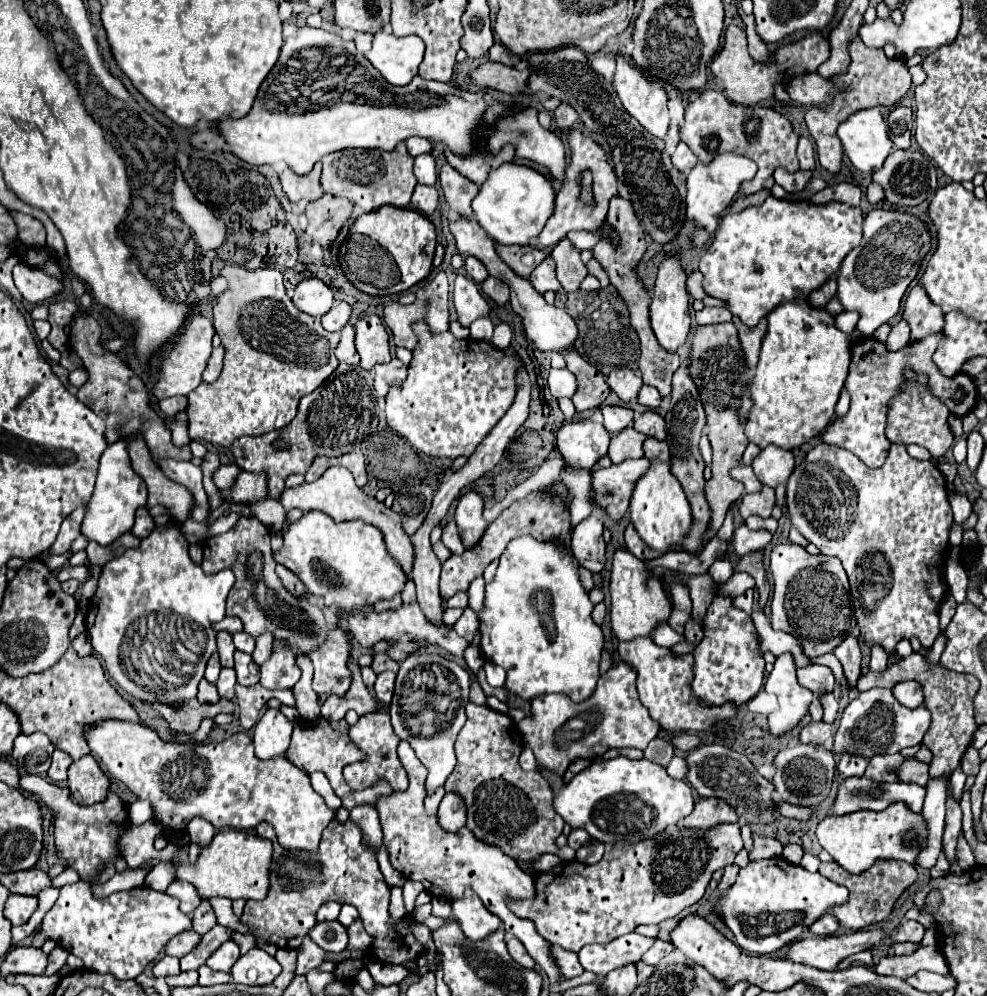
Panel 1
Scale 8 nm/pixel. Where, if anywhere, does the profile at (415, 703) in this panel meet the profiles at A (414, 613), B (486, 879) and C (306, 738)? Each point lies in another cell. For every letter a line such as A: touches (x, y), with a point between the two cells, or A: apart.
A: touches (411, 654)
B: touches (418, 761)
C: apart

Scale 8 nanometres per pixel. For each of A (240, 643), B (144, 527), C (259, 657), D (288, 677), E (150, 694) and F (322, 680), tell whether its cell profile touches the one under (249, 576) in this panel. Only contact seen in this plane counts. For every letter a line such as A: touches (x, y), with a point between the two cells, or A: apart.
A: touches (248, 633)
B: apart
C: touches (270, 633)
D: touches (287, 646)
E: touches (229, 589)
F: touches (324, 640)

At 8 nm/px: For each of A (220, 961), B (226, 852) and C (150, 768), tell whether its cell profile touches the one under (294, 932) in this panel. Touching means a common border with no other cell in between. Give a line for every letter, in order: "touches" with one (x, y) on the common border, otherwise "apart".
A: apart
B: touches (265, 895)
C: touches (326, 826)

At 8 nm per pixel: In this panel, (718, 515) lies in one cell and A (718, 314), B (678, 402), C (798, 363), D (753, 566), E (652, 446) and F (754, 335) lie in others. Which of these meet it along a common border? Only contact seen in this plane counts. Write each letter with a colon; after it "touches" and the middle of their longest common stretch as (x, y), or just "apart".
A: touches (715, 323)
B: touches (698, 394)
C: touches (745, 433)
D: apart
E: apart
F: touches (741, 345)

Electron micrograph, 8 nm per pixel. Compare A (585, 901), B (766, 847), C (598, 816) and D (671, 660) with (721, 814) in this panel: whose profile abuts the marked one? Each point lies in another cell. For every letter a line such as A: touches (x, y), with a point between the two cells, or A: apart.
A: touches (708, 828)
B: apart
C: touches (689, 813)
D: apart

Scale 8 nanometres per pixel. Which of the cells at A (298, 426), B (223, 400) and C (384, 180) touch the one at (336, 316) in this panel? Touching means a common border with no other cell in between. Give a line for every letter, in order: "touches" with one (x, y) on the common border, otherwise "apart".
A: apart
B: touches (325, 328)
C: apart

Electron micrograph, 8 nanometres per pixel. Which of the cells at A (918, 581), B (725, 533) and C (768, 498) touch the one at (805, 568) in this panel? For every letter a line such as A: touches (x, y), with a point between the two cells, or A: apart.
A: touches (848, 583)
B: apart
C: apart

